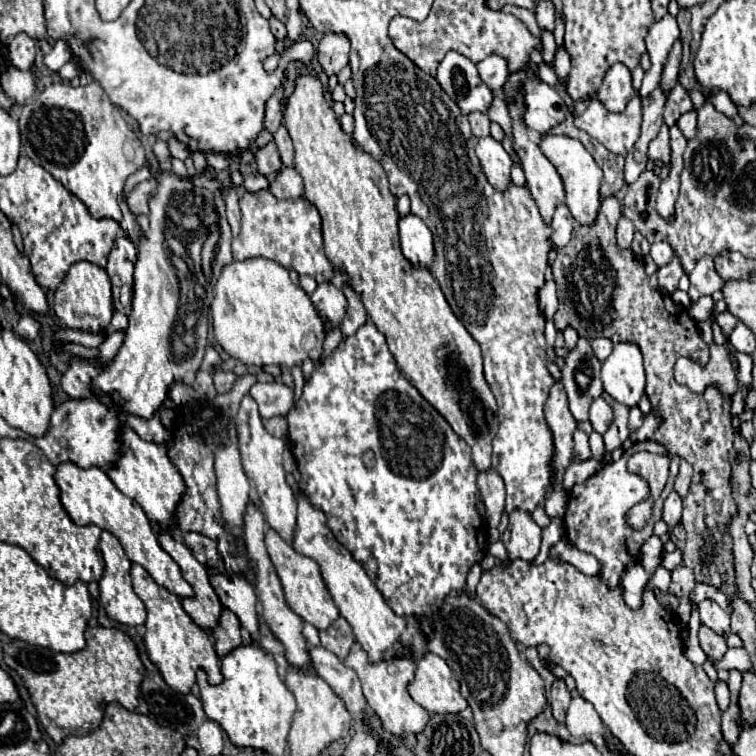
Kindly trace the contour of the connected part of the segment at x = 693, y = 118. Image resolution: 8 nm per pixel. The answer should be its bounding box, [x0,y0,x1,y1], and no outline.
[677,110,697,140]

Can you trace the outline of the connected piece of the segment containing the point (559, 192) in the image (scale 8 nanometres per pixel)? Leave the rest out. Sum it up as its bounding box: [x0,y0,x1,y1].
[509,90,565,224]

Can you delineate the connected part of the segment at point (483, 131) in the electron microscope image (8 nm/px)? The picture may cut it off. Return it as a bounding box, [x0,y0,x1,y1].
[469,112,489,138]

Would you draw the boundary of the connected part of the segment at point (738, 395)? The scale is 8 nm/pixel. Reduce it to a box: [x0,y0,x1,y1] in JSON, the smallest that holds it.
[731,388,747,416]

